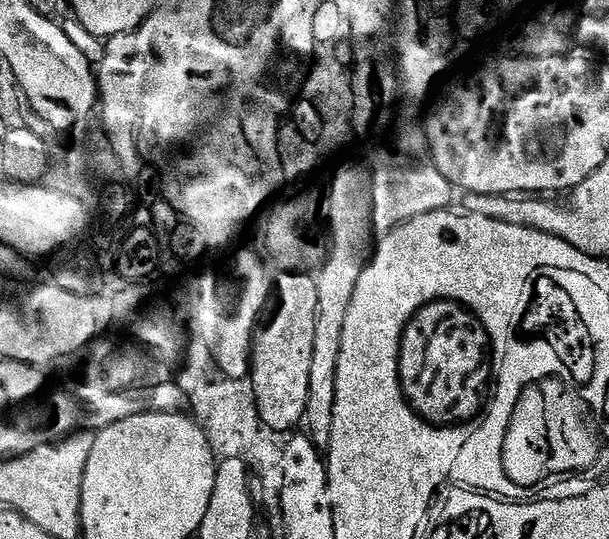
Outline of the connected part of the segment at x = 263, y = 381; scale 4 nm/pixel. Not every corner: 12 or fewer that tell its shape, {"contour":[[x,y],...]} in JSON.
{"contour":[[281,275],[254,341],[264,428],[288,432],[310,398],[316,276]]}

